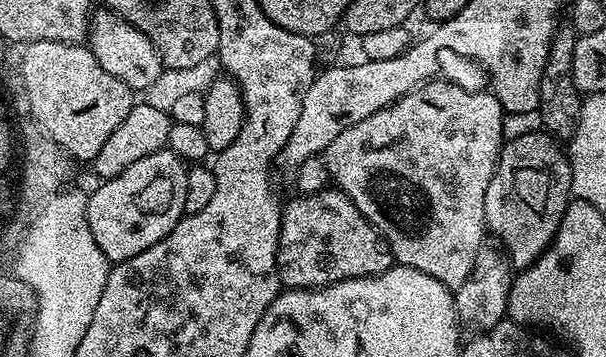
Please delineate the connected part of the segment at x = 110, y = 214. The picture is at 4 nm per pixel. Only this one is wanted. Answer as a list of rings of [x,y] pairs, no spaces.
[[[156,151],[151,157],[143,157],[143,161],[135,161],[131,169],[123,169],[119,177],[96,185],[85,204],[91,237],[95,237],[95,245],[111,261],[130,259],[135,253],[143,253],[143,249],[151,249],[151,245],[163,241],[185,214],[187,163],[174,151]]]

